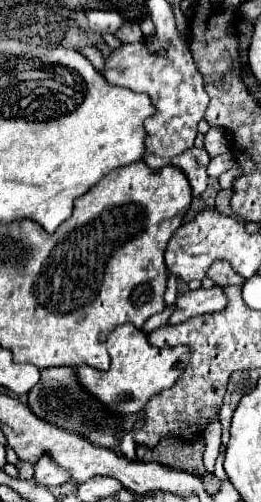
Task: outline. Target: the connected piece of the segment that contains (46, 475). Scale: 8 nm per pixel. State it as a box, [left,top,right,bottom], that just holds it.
[36,454,76,486]

